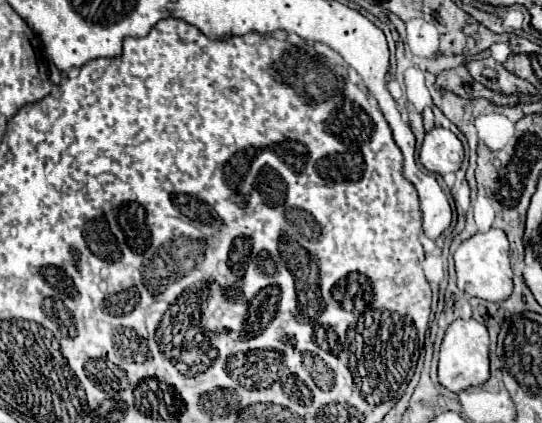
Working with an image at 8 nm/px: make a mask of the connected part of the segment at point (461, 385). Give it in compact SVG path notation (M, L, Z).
M456 319L448 325L446 335L440 345L440 359L438 359L438 381L452 393L460 393L462 389L476 387L486 383L490 377L488 373L488 331L482 323L474 319Z

